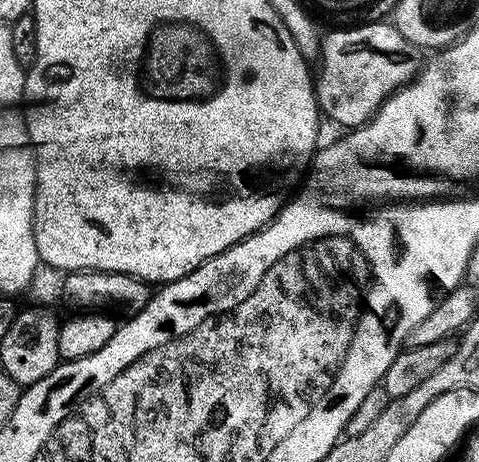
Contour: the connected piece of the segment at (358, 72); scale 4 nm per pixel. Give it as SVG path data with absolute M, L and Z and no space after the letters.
M392 23L385 24L361 24L358 28L341 28L324 37L321 41L321 73L318 71L315 76L315 91L317 94L318 109L328 119L340 124L342 129L352 130L364 126L373 115L383 106L383 102L404 88L411 79L409 73L409 52L411 46L403 34L393 27Z

